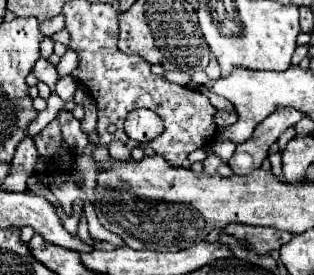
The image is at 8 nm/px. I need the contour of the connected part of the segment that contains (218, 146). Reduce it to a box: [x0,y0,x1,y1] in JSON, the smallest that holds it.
[212,141,236,161]

